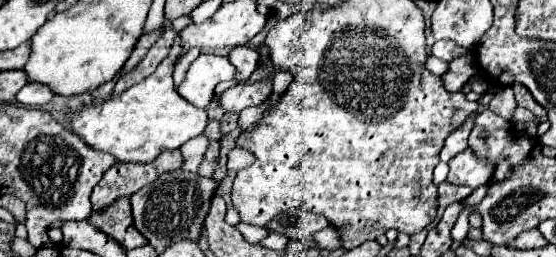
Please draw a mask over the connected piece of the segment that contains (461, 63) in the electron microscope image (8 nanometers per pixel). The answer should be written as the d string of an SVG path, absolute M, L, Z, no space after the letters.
M462 56L450 62L450 70L442 76L444 88L448 92L458 92L464 88L464 84L468 82L468 78L476 72L476 60L474 56Z

